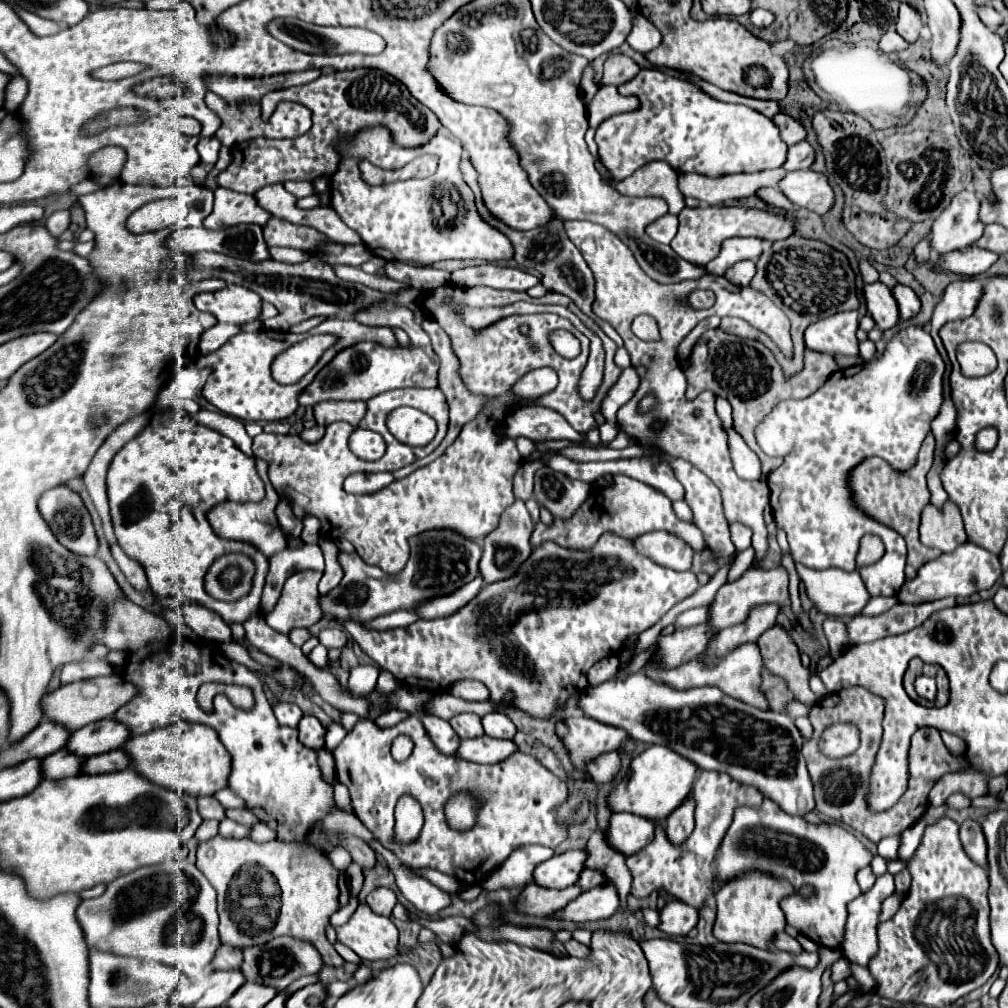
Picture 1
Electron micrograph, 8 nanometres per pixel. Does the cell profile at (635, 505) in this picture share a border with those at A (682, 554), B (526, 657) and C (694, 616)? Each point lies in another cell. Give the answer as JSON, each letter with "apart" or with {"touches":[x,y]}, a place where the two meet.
{"A":{"touches":[669,533]},"B":{"touches":[582,548]},"C":"apart"}

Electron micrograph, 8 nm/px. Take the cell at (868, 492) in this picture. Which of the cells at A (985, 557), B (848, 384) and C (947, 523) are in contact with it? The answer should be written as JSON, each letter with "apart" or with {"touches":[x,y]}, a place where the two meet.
{"A":{"touches":[923,565]},"B":{"touches":[870,515]},"C":{"touches":[919,536]}}

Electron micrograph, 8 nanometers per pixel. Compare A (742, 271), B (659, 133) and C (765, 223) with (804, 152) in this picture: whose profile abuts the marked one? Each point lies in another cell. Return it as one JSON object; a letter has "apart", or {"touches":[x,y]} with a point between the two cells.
{"A":"apart","B":{"touches":[786,156]},"C":"apart"}

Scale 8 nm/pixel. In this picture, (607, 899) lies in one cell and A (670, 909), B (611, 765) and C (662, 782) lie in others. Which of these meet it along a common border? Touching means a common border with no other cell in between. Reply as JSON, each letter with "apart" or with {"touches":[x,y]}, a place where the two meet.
{"A":"apart","B":"apart","C":"apart"}

